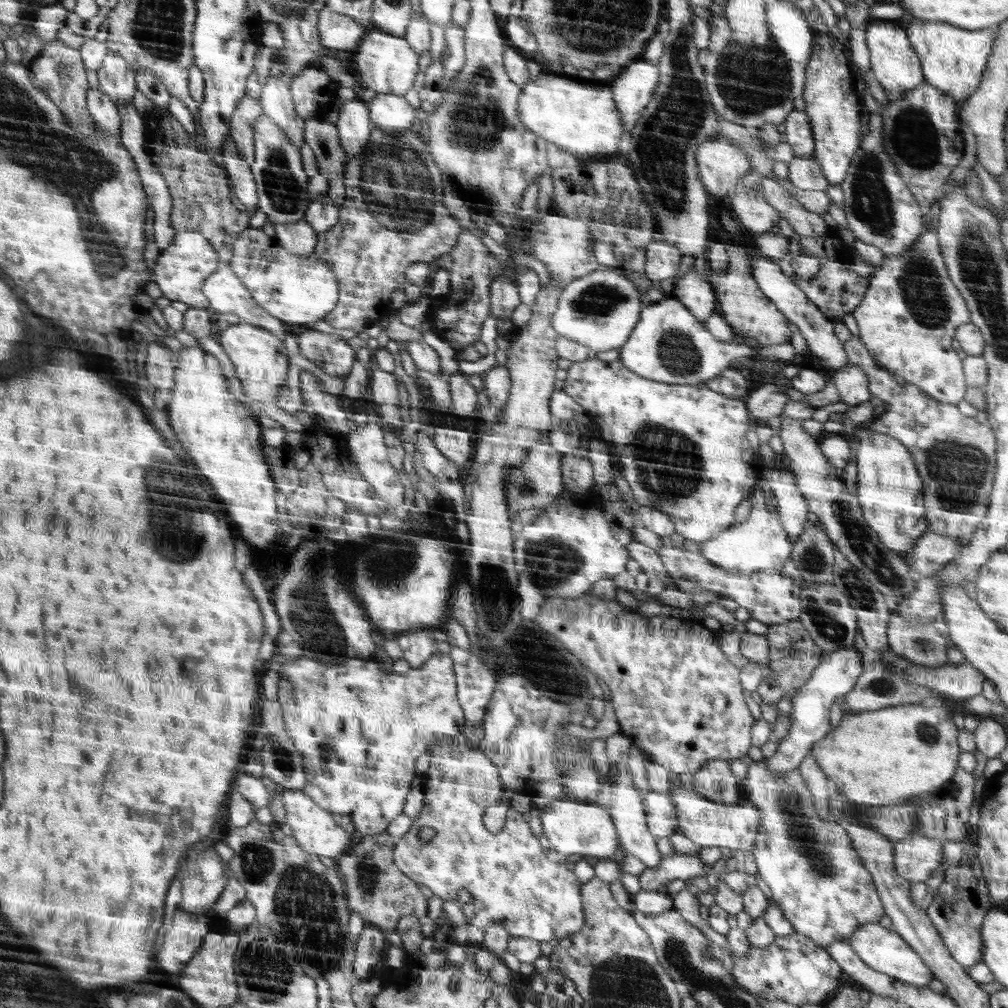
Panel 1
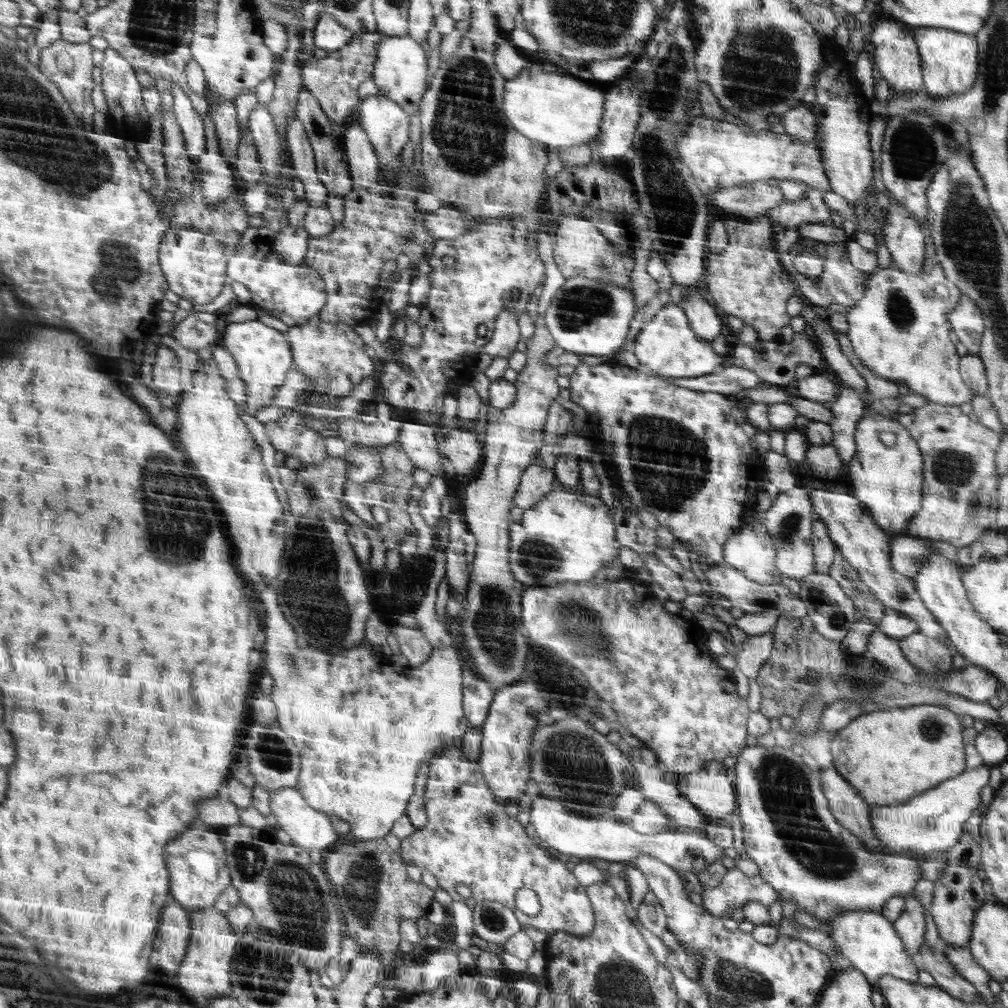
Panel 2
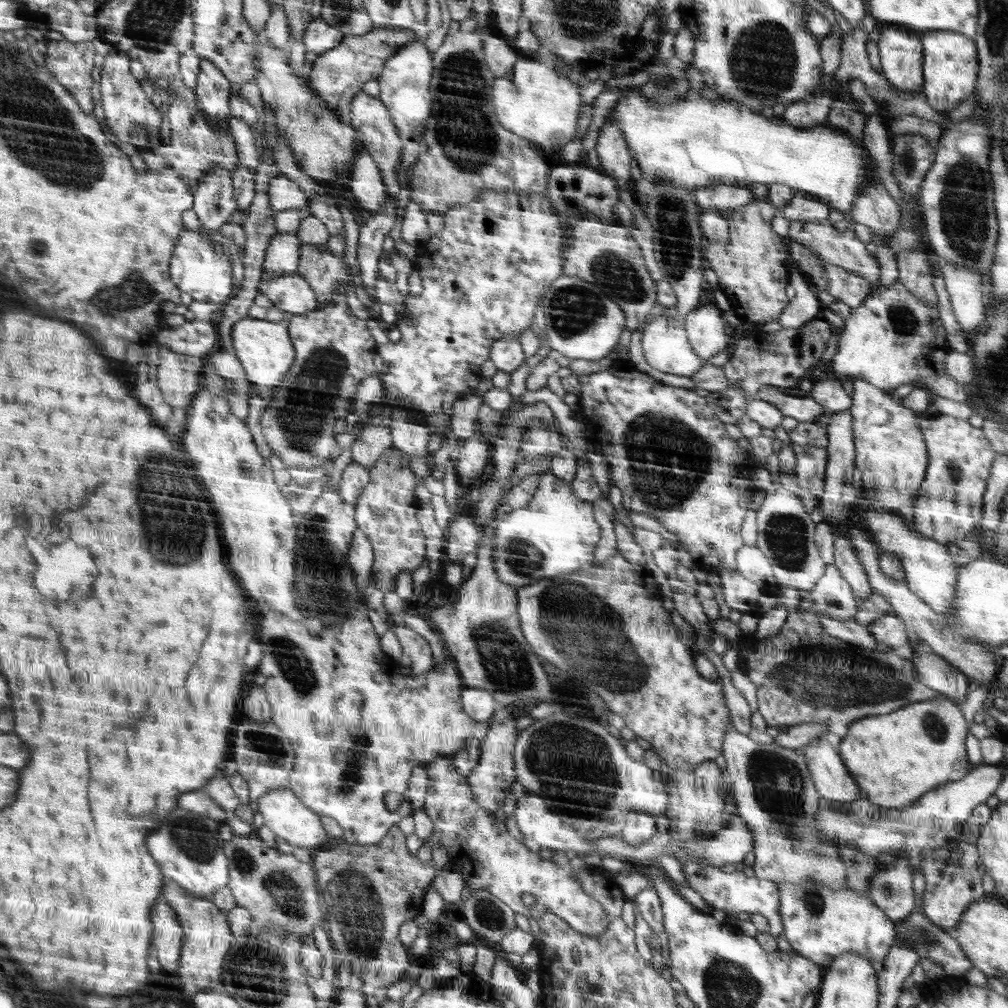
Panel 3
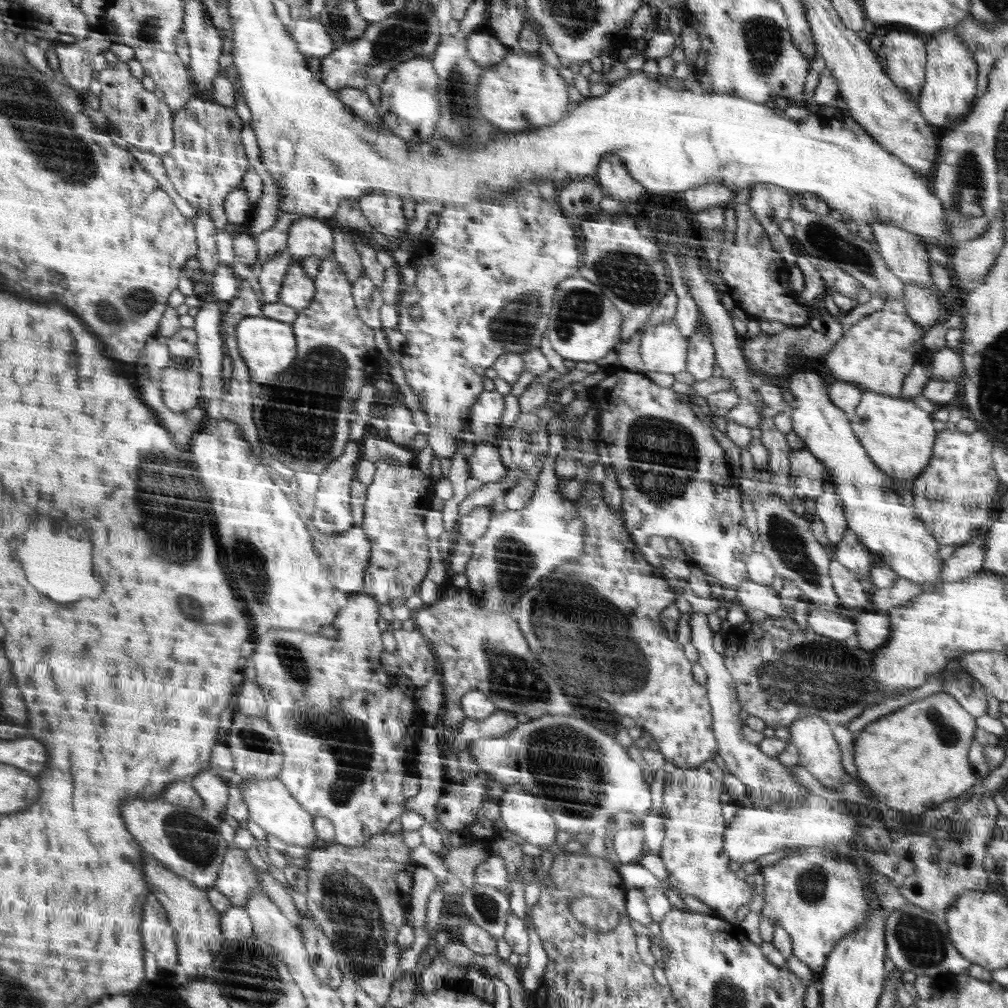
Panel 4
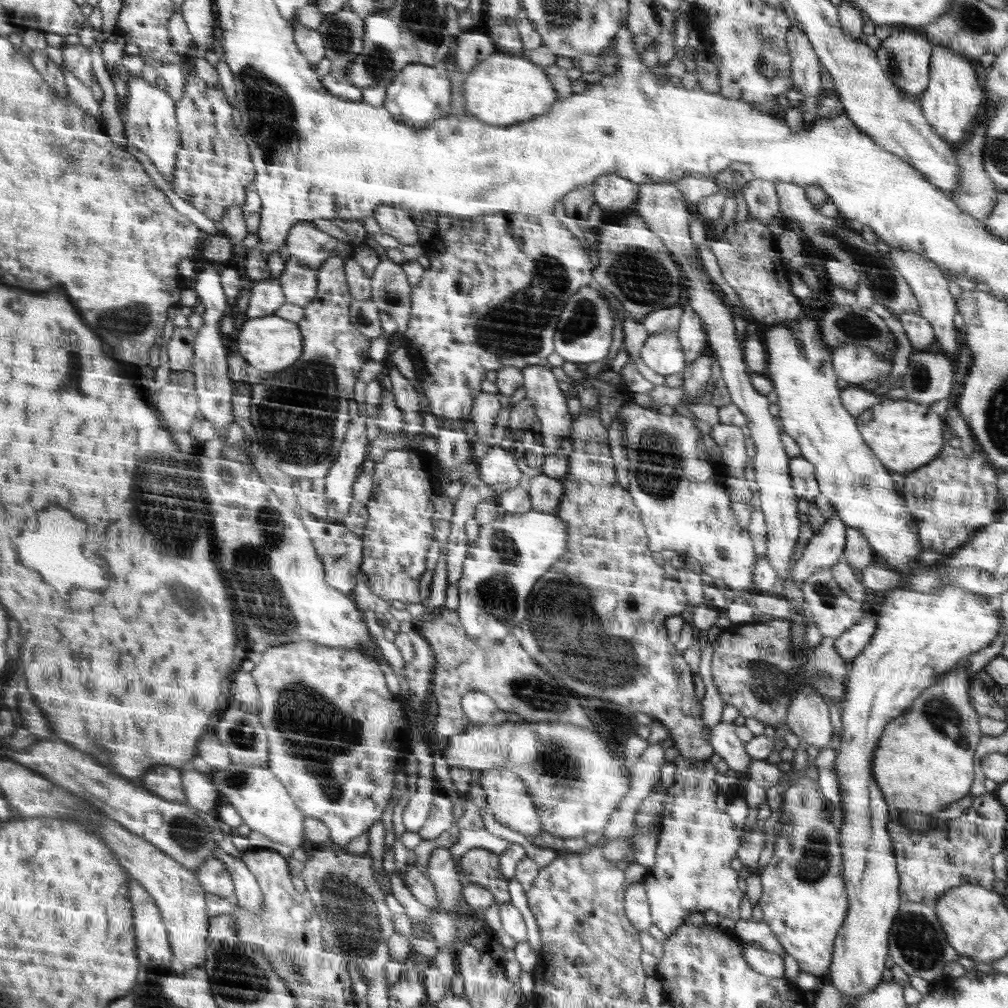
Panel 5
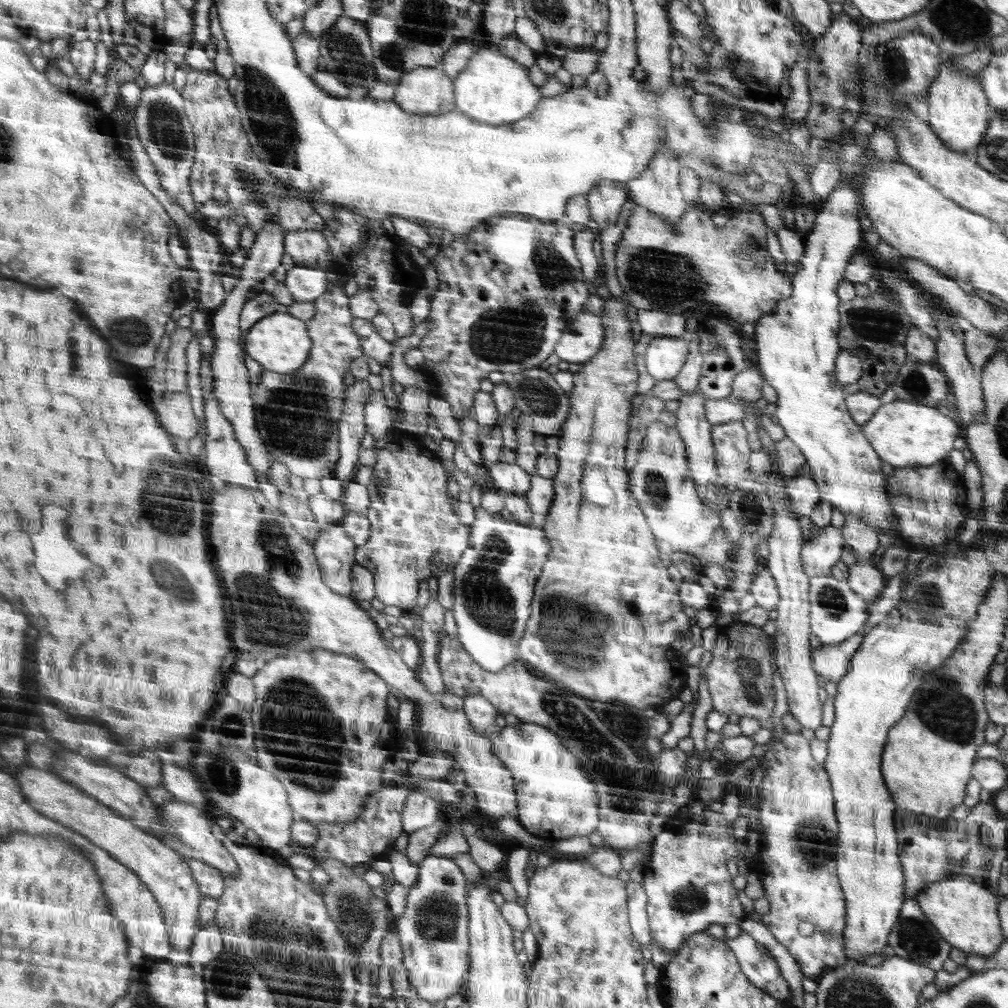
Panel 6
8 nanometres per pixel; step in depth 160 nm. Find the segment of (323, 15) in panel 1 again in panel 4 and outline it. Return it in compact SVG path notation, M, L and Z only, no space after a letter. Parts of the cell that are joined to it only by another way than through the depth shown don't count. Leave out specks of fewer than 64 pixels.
M298 14L290 27L293 39L300 46L300 51L306 57L324 59L336 50L333 37L329 35L326 26L319 19L305 14Z

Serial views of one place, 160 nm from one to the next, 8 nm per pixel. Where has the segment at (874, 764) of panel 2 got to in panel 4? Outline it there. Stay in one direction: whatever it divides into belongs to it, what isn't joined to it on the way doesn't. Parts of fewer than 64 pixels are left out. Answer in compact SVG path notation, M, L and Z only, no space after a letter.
M937 694L912 702L872 721L855 737L854 764L858 769L858 778L872 790L875 799L892 810L920 814L930 810L930 802L936 809L938 804L960 796L964 790L979 783L980 776L970 770L972 766L968 762L968 748L974 740L974 730L974 718L958 704L957 698Z

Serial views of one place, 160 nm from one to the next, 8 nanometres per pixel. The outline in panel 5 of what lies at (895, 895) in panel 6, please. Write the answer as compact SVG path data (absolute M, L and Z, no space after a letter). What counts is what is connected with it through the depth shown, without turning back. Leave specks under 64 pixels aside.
M945 586L939 591L934 593L923 593L916 592L910 588L895 588L889 591L888 596L884 600L879 612L875 614L877 620L877 631L873 635L873 640L870 640L869 645L865 648L865 651L861 653L858 657L854 658L849 664L849 679L848 683L845 684L846 693L843 696L842 703L840 703L840 712L842 716L843 729L842 737L840 741L840 748L836 751L836 757L834 758L834 770L837 771L839 789L841 792L841 803L843 808L843 820L839 827L842 829L842 846L841 852L846 852L846 864L843 864L843 877L845 882L845 888L850 888L850 920L846 920L846 928L842 928L842 936L838 936L838 948L833 948L833 958L832 964L830 966L830 971L825 975L831 984L836 985L837 988L841 989L841 992L846 992L849 994L866 994L870 992L874 987L877 986L882 978L882 972L884 972L884 960L886 960L886 954L888 954L888 934L892 930L894 919L897 916L897 912L902 906L902 898L900 894L900 875L897 868L897 861L894 855L894 844L888 831L886 830L886 822L888 822L888 815L892 806L885 800L883 792L881 791L877 781L874 777L874 763L875 763L875 754L877 752L878 744L880 738L883 735L886 726L892 723L892 720L897 716L904 714L910 706L914 703L914 700L917 699L919 695L926 688L933 687L935 683L938 683L939 676L944 676L944 674L952 668L959 666L960 663L966 662L967 659L974 653L982 651L982 649L989 647L991 643L1001 631L1001 612L999 608L984 600L979 596L974 596L970 591L965 591L963 588L957 586Z

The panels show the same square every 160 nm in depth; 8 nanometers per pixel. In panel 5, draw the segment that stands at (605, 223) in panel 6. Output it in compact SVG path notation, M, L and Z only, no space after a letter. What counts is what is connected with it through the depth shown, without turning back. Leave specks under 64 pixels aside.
M616 174L599 178L593 186L594 202L604 215L622 211L636 201L639 187Z

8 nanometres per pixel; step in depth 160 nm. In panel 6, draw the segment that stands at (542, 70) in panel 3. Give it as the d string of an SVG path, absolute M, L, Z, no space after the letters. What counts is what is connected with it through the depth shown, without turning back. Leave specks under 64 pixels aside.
M490 44L483 45L470 58L469 65L453 79L453 95L456 97L456 108L475 121L498 126L525 119L537 110L542 100L539 86L534 86L528 78L525 65L518 64L505 53L500 53Z

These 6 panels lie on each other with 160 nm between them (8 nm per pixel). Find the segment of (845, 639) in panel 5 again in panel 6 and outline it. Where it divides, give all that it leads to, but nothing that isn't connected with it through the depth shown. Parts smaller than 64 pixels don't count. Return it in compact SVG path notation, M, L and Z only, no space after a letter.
M864 630L854 635L852 639L842 644L836 645L823 645L820 650L810 650L810 662L812 662L812 669L815 670L816 676L822 677L824 682L834 682L838 684L842 679L848 675L852 667L853 657L857 655L860 650L861 644L864 642Z

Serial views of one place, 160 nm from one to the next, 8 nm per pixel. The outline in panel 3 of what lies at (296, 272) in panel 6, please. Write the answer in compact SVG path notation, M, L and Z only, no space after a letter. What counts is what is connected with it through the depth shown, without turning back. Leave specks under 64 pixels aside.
M263 270L257 291L273 302L273 306L290 315L302 315L318 308L316 293L298 273L273 277Z

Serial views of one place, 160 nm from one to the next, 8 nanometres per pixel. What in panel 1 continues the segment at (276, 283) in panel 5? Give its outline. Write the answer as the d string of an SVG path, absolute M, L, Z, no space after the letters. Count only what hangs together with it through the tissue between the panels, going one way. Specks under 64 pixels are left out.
M304 220L289 225L278 223L274 225L275 236L282 248L288 252L309 255L313 254L317 246L317 232L311 224Z

